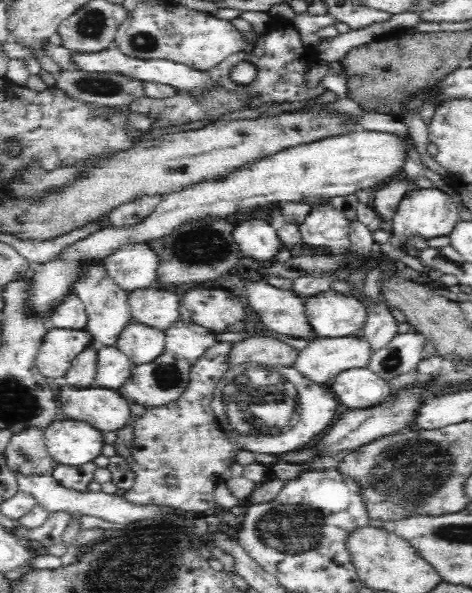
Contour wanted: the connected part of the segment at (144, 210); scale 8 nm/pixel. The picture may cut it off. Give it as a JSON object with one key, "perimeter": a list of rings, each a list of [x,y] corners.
{"perimeter":[[[161,193],[139,196],[134,200],[115,206],[105,215],[88,223],[87,226],[98,226],[99,229],[99,226],[130,226],[130,224],[139,223],[150,214],[150,211],[154,210],[162,196]]]}

